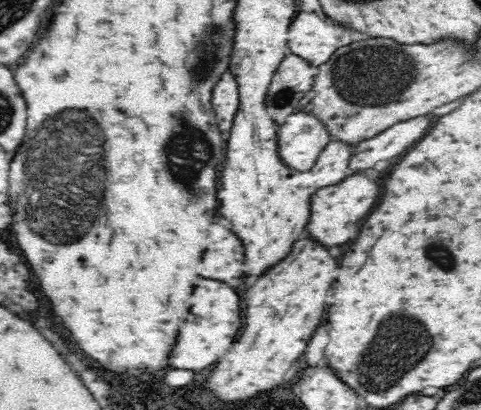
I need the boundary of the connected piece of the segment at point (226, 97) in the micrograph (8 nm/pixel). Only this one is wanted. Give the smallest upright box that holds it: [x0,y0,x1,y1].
[212,71,238,130]

